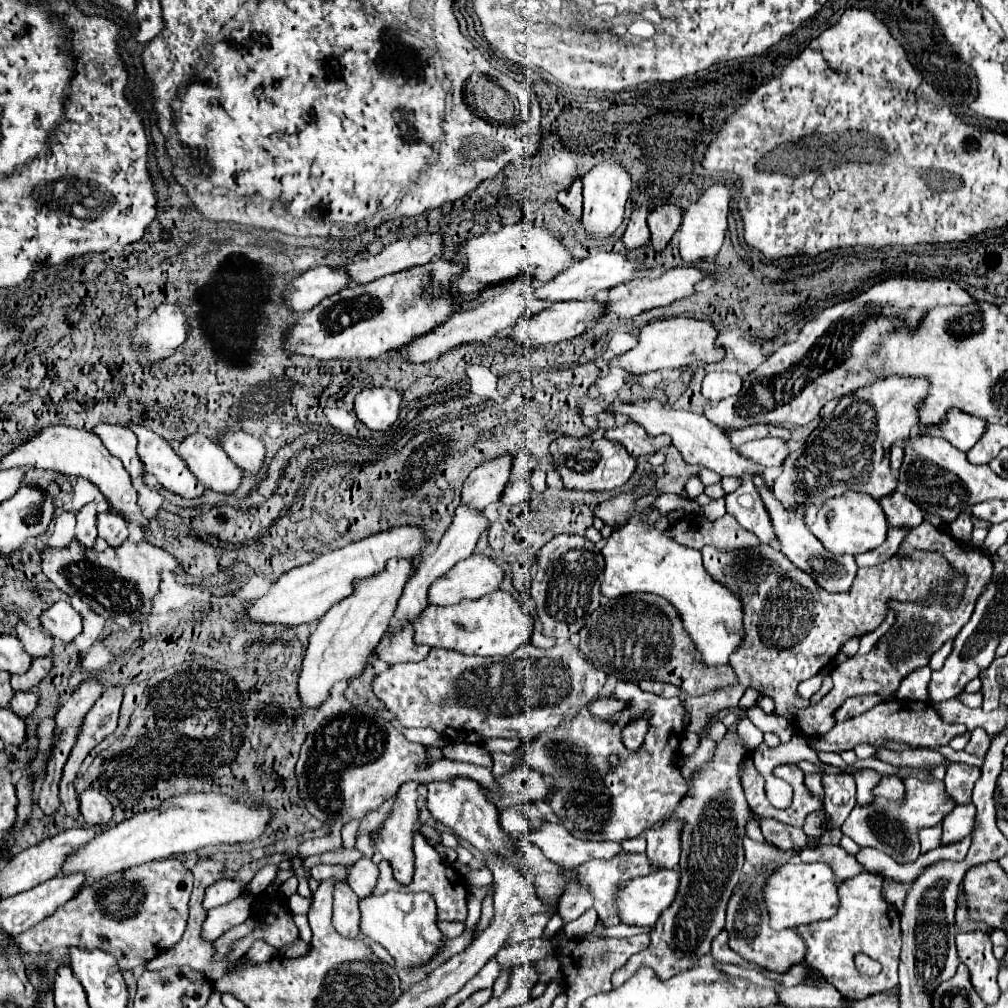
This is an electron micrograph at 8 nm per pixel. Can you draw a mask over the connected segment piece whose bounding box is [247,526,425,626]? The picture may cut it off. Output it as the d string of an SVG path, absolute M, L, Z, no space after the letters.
M397 526L383 534L373 534L359 542L347 544L345 548L319 556L311 564L293 568L287 574L283 574L279 582L271 586L269 594L249 600L247 616L255 622L269 622L269 624L275 622L285 626L309 624L313 620L319 620L333 604L349 596L353 592L351 586L353 580L379 574L381 570L385 570L389 558L421 558L423 548L425 548L423 530L415 526Z

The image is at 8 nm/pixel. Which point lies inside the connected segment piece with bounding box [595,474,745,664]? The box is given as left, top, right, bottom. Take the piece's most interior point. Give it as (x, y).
(636, 560)

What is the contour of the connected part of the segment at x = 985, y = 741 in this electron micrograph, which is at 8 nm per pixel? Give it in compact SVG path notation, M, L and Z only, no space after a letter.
M977 728L977 730L973 730L971 732L971 740L969 740L969 744L965 746L965 752L969 752L969 754L975 754L975 756L979 756L979 758L985 758L985 754L987 754L987 750L989 750L989 736L985 734L985 730L981 730L981 728Z

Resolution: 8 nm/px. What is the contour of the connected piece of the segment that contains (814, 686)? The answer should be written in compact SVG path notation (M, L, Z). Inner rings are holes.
M817 674L817 676L801 682L801 684L799 684L799 694L801 694L803 698L811 698L811 696L821 688L821 682L823 682L823 674Z

